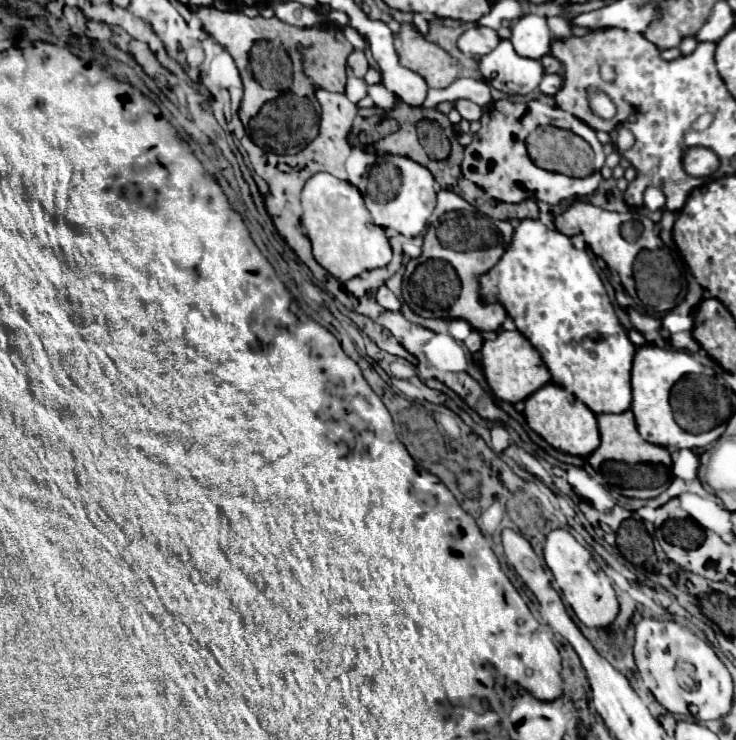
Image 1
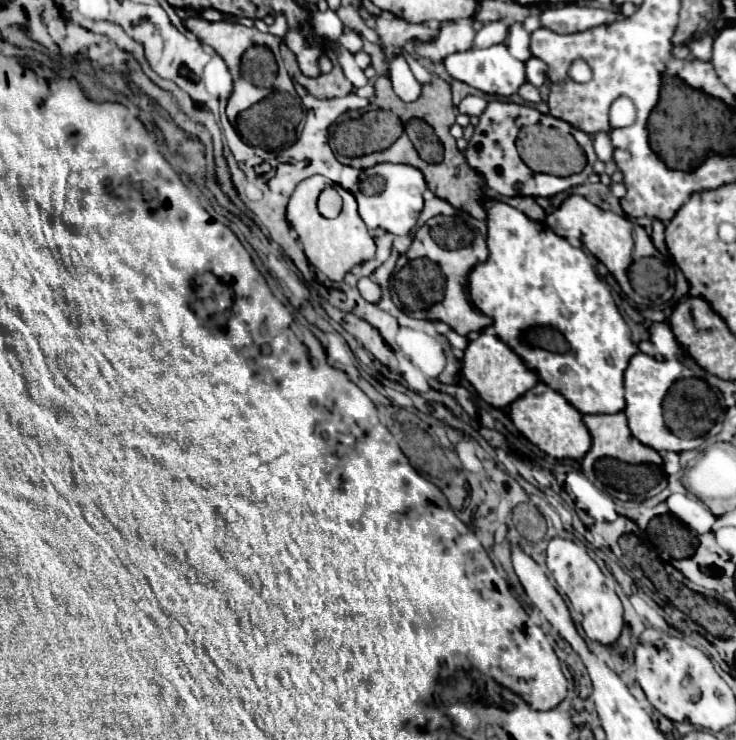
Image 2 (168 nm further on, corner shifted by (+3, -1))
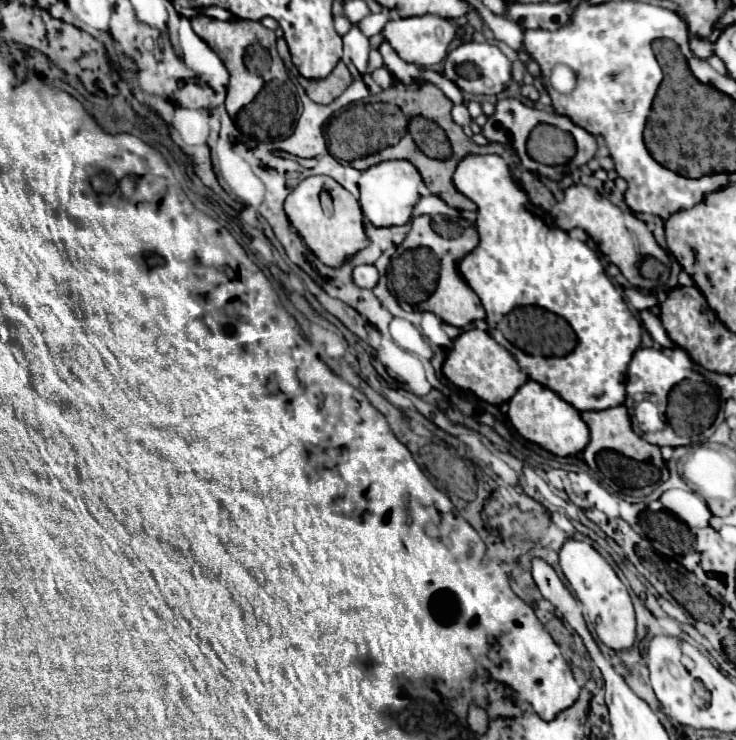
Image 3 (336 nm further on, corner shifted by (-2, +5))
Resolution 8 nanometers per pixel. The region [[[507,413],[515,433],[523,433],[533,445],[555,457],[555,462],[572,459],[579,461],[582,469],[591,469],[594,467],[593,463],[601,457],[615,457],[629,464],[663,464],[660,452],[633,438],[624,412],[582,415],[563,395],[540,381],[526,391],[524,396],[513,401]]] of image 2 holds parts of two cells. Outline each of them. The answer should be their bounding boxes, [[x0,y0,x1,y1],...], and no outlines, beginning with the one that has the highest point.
[[507,381,591,462],[580,412,663,469]]

